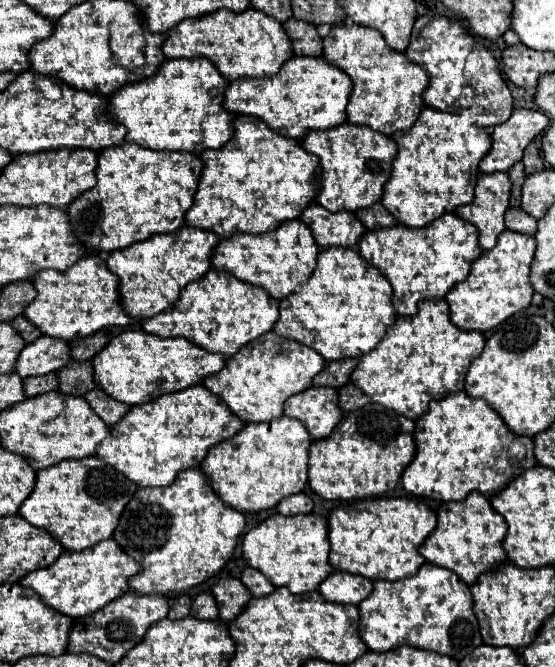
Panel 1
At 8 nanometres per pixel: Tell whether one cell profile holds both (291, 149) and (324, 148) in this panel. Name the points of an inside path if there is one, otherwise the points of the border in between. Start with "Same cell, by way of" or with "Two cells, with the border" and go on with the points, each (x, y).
Two cells, with the border (302, 141), (303, 148), (306, 148), (311, 154), (318, 156), (321, 163), (322, 170), (318, 179), (320, 190), (318, 191), (316, 203)

